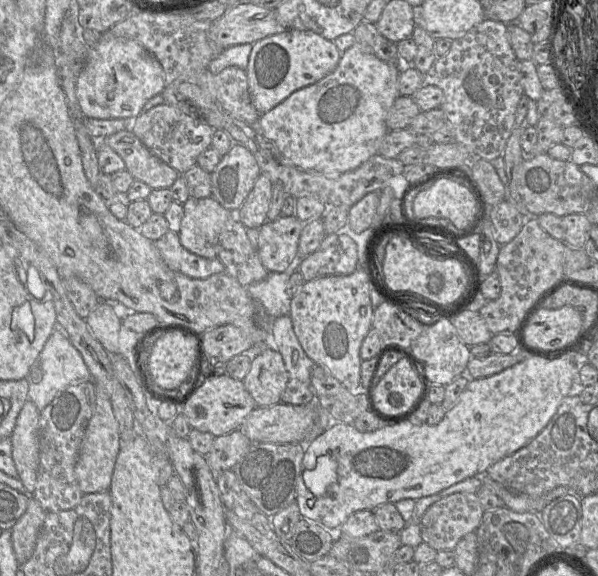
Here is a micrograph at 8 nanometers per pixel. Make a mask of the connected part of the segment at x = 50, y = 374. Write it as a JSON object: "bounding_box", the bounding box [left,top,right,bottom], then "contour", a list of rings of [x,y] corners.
{"bounding_box":[27,328,92,412],"contour":[[[56,328],[53,331],[40,353],[36,365],[42,370],[42,379],[38,383],[29,383],[27,400],[33,402],[40,412],[59,392],[64,391],[69,386],[77,385],[92,379],[80,352],[73,346],[61,328]]]}

